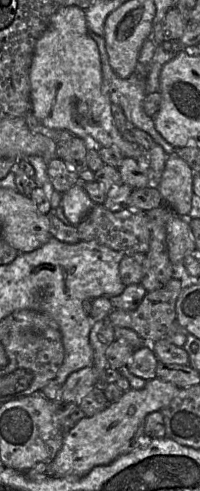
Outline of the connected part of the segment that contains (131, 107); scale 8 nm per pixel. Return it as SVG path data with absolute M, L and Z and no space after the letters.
M90 30L89 33L99 48L103 81L108 86L111 102L123 109L127 120L133 124L133 127L148 133L156 143L163 147L168 155L175 153L176 148L157 131L154 118L148 116L144 111L147 76L133 72L129 78L118 77L110 66L105 39Z

